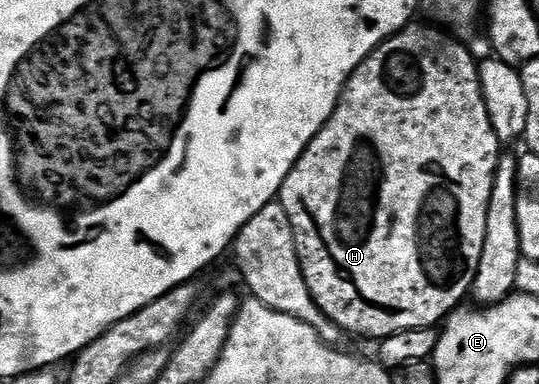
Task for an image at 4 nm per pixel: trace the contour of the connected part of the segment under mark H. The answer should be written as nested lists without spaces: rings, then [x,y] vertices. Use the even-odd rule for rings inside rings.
[[[408,25],[395,35],[390,35],[348,77],[343,95],[333,109],[329,121],[315,134],[313,141],[309,141],[309,145],[285,177],[277,196],[277,202],[285,209],[285,213],[289,213],[289,225],[293,225],[297,257],[313,301],[317,301],[325,317],[333,320],[348,336],[364,335],[367,339],[375,339],[374,341],[388,339],[393,333],[442,324],[466,300],[463,299],[466,295],[468,298],[469,292],[475,286],[477,265],[481,265],[481,253],[485,249],[489,201],[497,178],[495,170],[499,167],[501,144],[489,121],[489,109],[485,109],[479,80],[479,63],[471,55],[468,44],[459,42],[438,26],[415,26]]]

